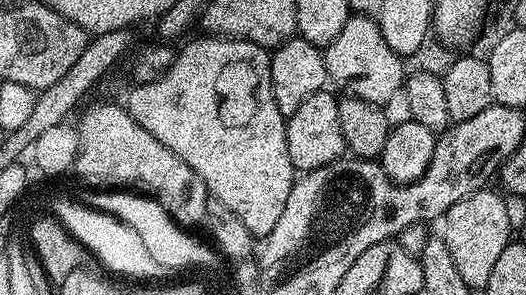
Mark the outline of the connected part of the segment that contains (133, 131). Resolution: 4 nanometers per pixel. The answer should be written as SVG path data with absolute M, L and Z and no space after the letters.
M93 104L85 113L81 124L76 125L81 139L81 152L77 156L75 172L85 180L102 180L105 186L120 186L125 190L140 190L153 197L170 213L174 222L186 230L196 224L204 225L207 202L210 198L207 186L179 154L167 150L159 138L151 138L135 118L131 118L128 107L117 104Z

